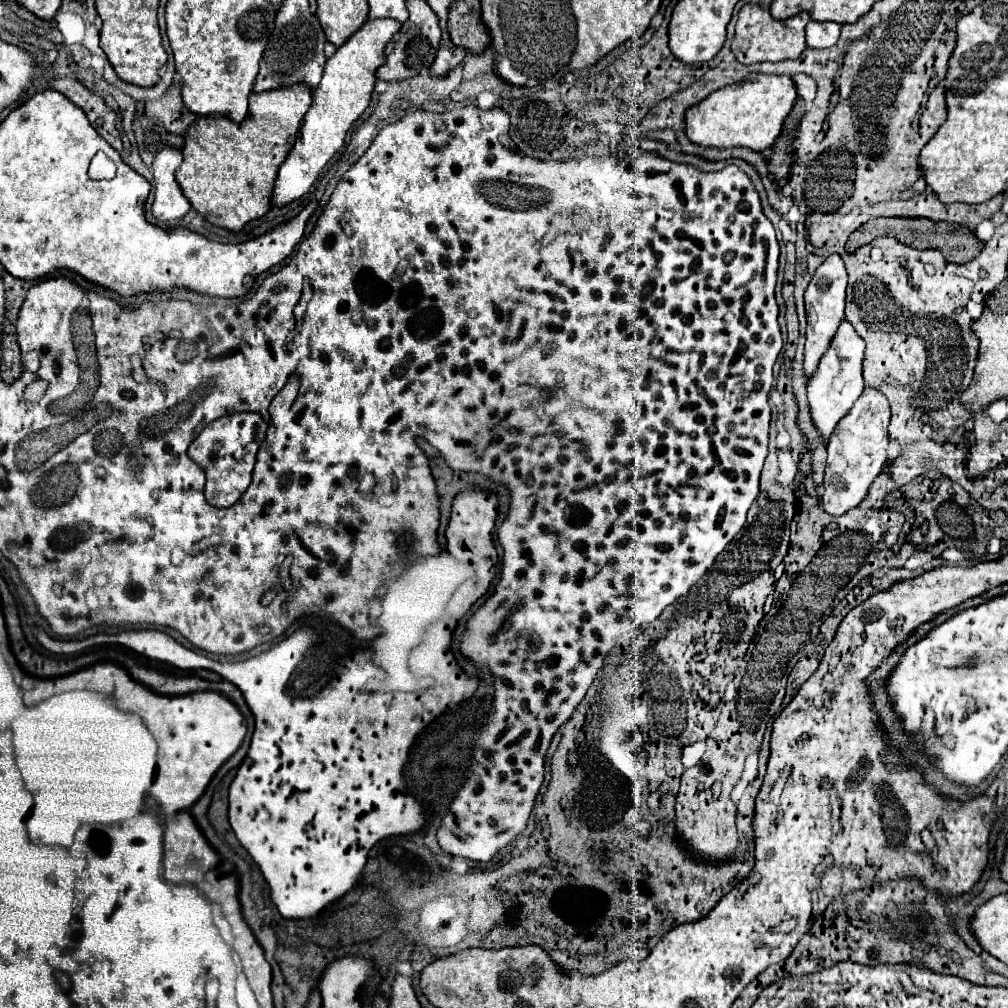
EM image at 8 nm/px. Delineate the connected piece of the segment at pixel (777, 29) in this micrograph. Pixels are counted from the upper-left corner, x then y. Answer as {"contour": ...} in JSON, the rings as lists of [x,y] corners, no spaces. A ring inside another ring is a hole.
{"contour":[[[746,3],[740,9],[738,23],[736,23],[736,35],[732,41],[732,53],[742,65],[762,63],[762,61],[784,61],[784,59],[798,59],[800,53],[806,49],[804,39],[804,27],[808,23],[810,15],[806,11],[800,11],[798,15],[790,19],[774,19],[768,9]]]}

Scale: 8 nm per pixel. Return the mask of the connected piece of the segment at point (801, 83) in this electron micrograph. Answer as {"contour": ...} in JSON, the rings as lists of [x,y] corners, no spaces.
{"contour":[[[796,73],[792,79],[798,85],[798,97],[806,99],[808,103],[812,103],[814,97],[816,97],[816,89],[818,89],[816,87],[816,81],[810,75],[806,75],[806,73]]]}

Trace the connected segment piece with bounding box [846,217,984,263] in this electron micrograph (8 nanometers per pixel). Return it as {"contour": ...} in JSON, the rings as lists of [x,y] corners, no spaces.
{"contour":[[[878,217],[878,219],[872,219],[872,221],[864,223],[862,227],[858,227],[848,237],[846,249],[854,251],[854,249],[870,243],[878,235],[896,237],[900,243],[906,243],[906,245],[916,247],[916,249],[940,249],[940,251],[944,251],[944,257],[950,263],[972,261],[984,249],[984,243],[966,225],[960,225],[960,223],[940,223],[940,221],[932,221],[932,219],[926,219],[926,217]]]}

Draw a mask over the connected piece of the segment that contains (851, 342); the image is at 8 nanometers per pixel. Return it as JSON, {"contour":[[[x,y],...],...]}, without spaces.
{"contour":[[[844,317],[838,325],[836,335],[832,337],[832,343],[820,357],[820,363],[816,371],[812,373],[812,379],[808,381],[808,403],[810,403],[810,415],[814,419],[814,425],[820,429],[824,441],[828,443],[832,429],[836,427],[838,419],[854,405],[854,401],[860,397],[864,389],[864,377],[862,377],[862,361],[864,361],[864,339],[856,333],[852,323]]]}

